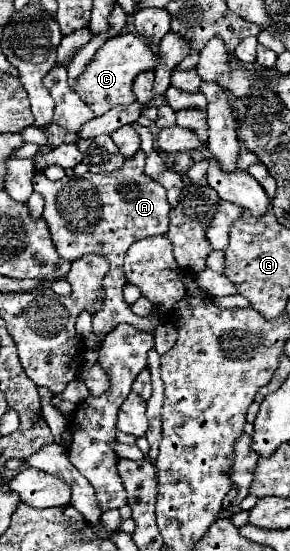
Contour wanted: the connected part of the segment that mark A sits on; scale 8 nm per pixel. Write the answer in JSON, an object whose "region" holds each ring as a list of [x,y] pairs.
{"region":[[[137,151],[129,157],[121,169],[109,175],[93,175],[85,173],[81,177],[63,177],[59,181],[51,181],[45,175],[33,177],[33,189],[43,195],[45,211],[43,221],[49,227],[51,239],[55,243],[57,253],[67,261],[77,261],[87,253],[99,253],[109,261],[109,271],[103,277],[103,301],[101,309],[93,313],[93,333],[97,335],[97,347],[85,353],[85,365],[77,375],[83,381],[89,369],[97,363],[99,343],[105,335],[121,323],[133,325],[135,329],[153,333],[159,319],[143,319],[131,311],[131,307],[123,301],[123,285],[127,283],[123,273],[123,257],[127,249],[145,237],[163,235],[169,225],[169,201],[165,189],[143,173],[145,153]]]}

